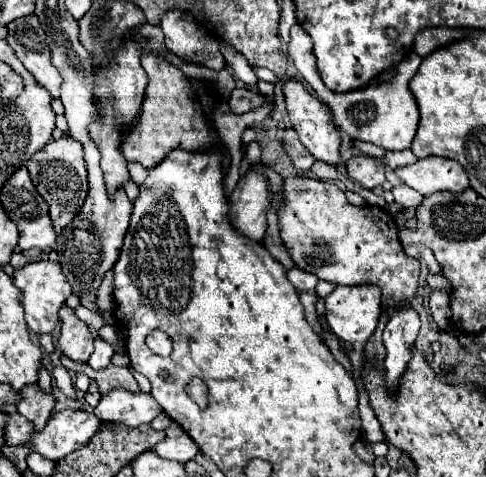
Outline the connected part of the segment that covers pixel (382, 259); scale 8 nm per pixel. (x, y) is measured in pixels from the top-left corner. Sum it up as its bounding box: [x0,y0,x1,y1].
[277,176,419,308]

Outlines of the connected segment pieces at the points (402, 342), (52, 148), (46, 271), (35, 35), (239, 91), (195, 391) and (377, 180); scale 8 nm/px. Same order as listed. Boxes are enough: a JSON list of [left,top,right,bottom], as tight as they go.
[[383,304,419,390],[27,138,89,232],[13,260,71,334],[7,16,63,98],[229,88,275,114],[185,378,207,406],[345,156,385,190]]

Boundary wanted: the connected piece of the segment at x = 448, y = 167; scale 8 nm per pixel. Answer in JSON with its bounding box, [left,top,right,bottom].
[395,156,469,196]

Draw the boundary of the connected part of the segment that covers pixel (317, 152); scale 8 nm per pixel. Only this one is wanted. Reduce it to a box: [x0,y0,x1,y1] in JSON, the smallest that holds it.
[283,80,341,166]

